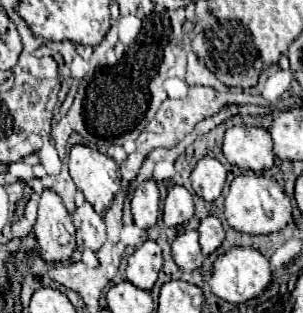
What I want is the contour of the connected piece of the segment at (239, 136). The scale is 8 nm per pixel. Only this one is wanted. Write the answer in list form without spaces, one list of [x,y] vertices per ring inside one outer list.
[[[230,127],[224,135],[224,157],[244,171],[268,171],[274,165],[272,137],[262,127]]]

